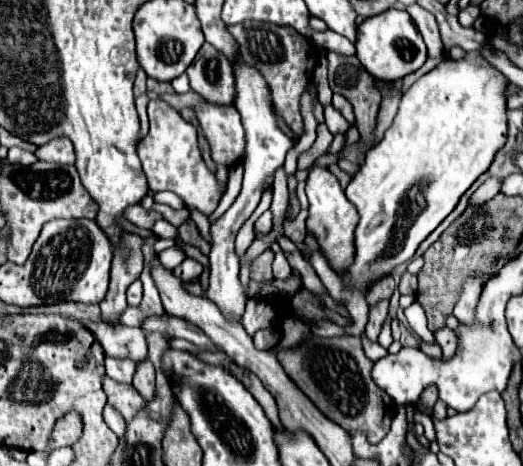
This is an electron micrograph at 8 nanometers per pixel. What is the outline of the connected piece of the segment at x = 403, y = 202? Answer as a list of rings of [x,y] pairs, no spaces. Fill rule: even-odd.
[[[467,53],[463,61],[445,59],[403,93],[393,125],[385,131],[385,137],[367,151],[363,165],[345,189],[345,195],[361,217],[355,231],[355,259],[339,273],[347,287],[367,295],[375,281],[391,275],[397,265],[411,261],[419,243],[455,209],[459,197],[473,181],[489,169],[495,153],[507,141],[505,87],[507,79],[479,53]]]

